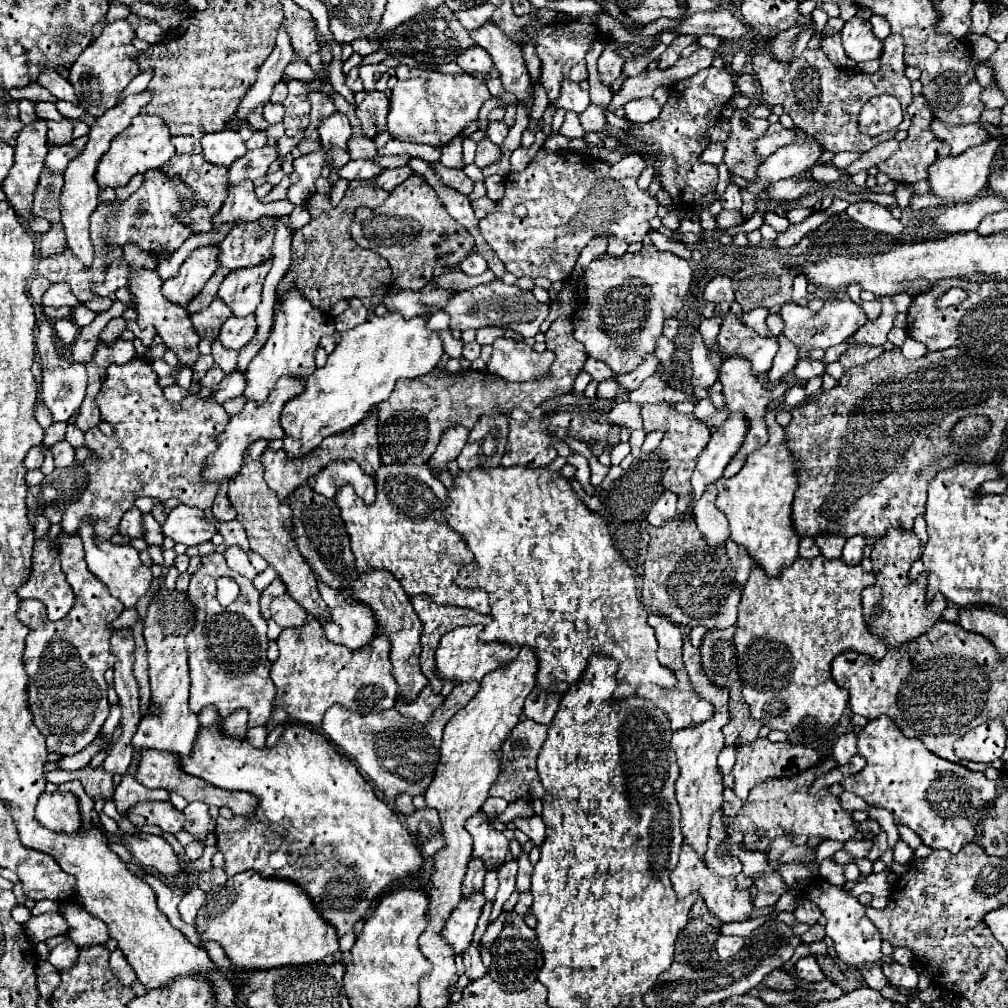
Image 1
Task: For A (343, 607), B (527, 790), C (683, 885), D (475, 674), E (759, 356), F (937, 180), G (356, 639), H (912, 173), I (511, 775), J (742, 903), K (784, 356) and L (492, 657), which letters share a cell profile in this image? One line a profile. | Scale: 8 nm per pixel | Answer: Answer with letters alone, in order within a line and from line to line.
A G
B I
C J
D L
E
F
H
K

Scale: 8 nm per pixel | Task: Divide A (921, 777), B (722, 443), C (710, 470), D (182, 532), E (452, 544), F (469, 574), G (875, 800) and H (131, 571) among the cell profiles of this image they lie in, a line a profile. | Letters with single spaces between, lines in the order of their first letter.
A G
B C
D
E
F
H

